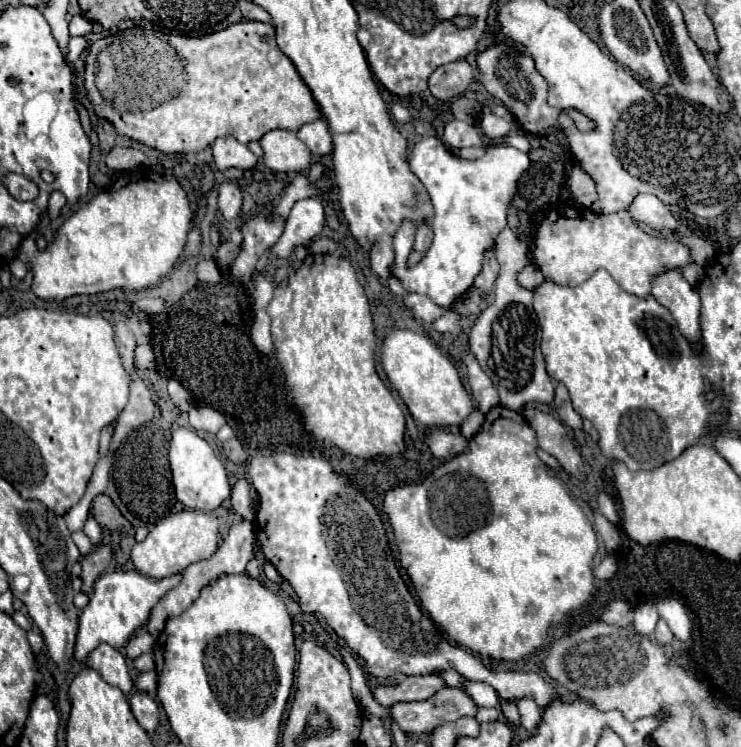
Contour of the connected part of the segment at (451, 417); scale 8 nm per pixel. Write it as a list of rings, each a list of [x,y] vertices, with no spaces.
[[[393,329],[383,341],[381,363],[391,385],[405,401],[409,413],[421,425],[443,429],[461,427],[463,421],[475,411],[475,401],[463,387],[455,365],[437,349],[437,345],[429,337],[407,329]]]

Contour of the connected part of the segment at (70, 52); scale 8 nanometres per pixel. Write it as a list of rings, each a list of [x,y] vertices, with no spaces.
[[[73,37],[67,45],[67,63],[71,65],[83,53],[85,47],[87,47],[87,41],[83,37]]]

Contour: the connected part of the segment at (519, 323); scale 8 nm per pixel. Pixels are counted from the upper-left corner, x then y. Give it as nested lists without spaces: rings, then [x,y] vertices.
[[[505,227],[495,239],[495,255],[501,265],[495,281],[495,295],[471,327],[469,347],[471,353],[479,359],[481,369],[497,387],[501,405],[519,411],[529,401],[551,401],[555,385],[547,375],[545,359],[539,347],[541,325],[533,309],[533,293],[517,283],[517,273],[521,267],[529,265],[529,245],[521,241],[509,227]]]

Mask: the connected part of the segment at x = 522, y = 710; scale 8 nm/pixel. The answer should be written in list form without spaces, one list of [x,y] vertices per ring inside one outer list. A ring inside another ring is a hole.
[[[521,697],[517,699],[517,709],[521,715],[521,727],[527,731],[533,731],[535,725],[539,723],[539,707],[531,697]]]

